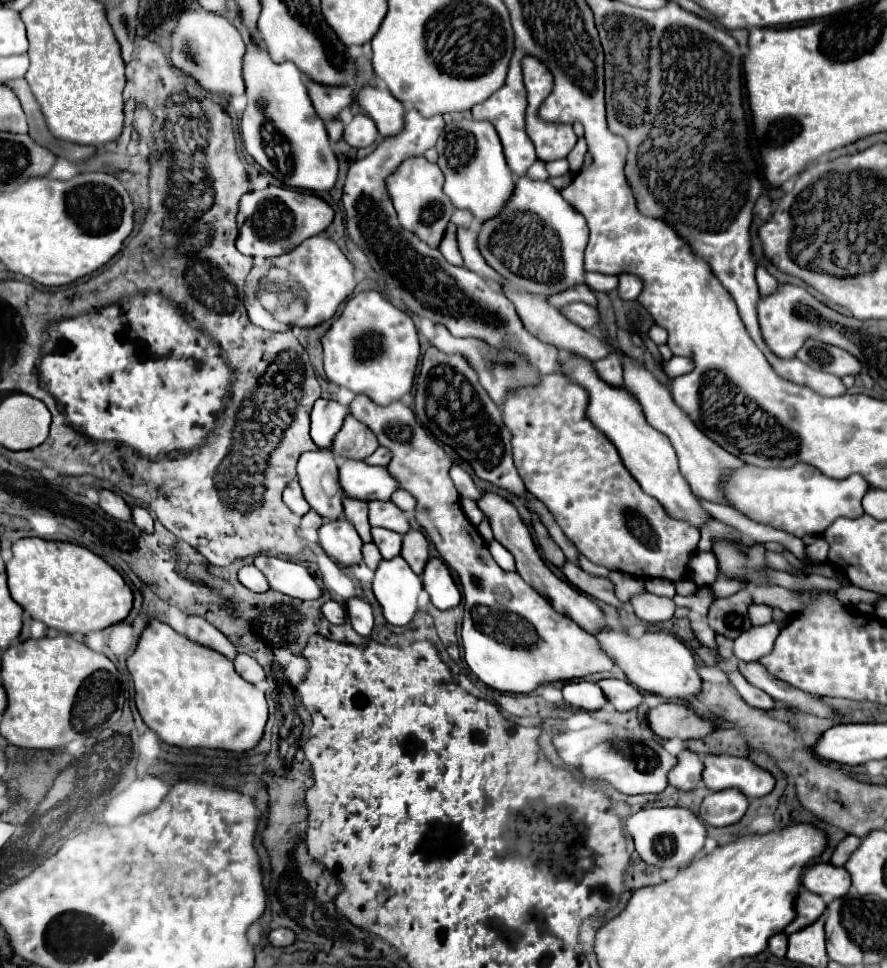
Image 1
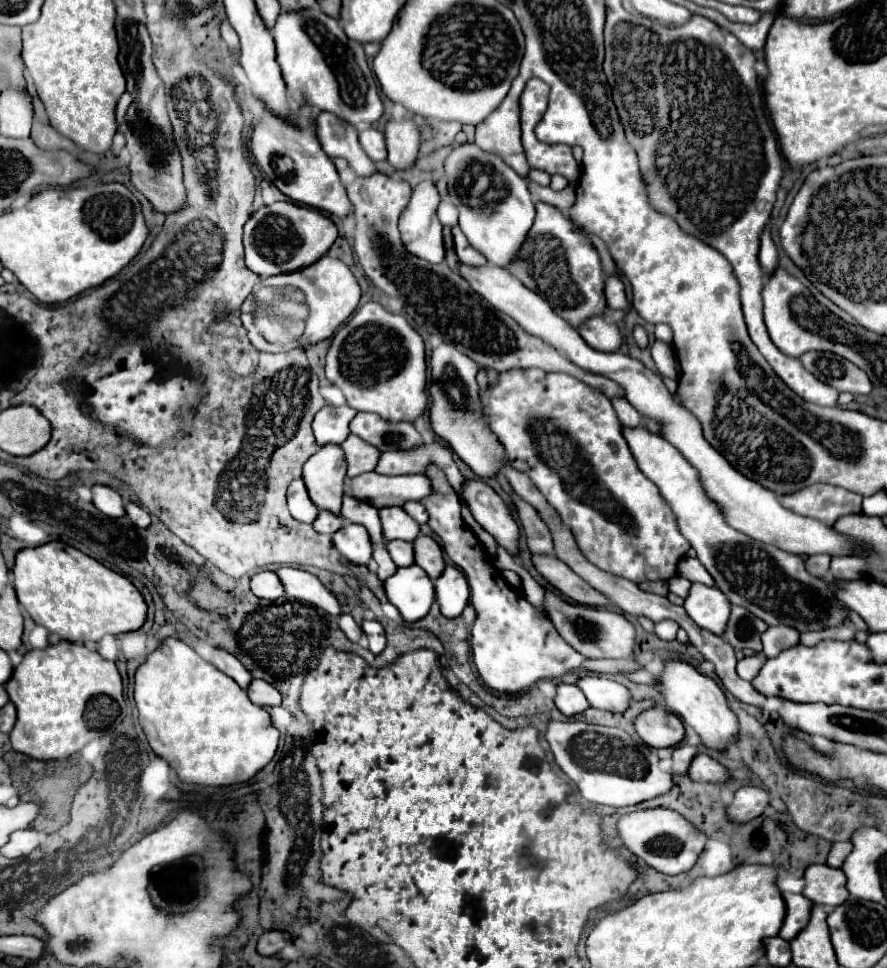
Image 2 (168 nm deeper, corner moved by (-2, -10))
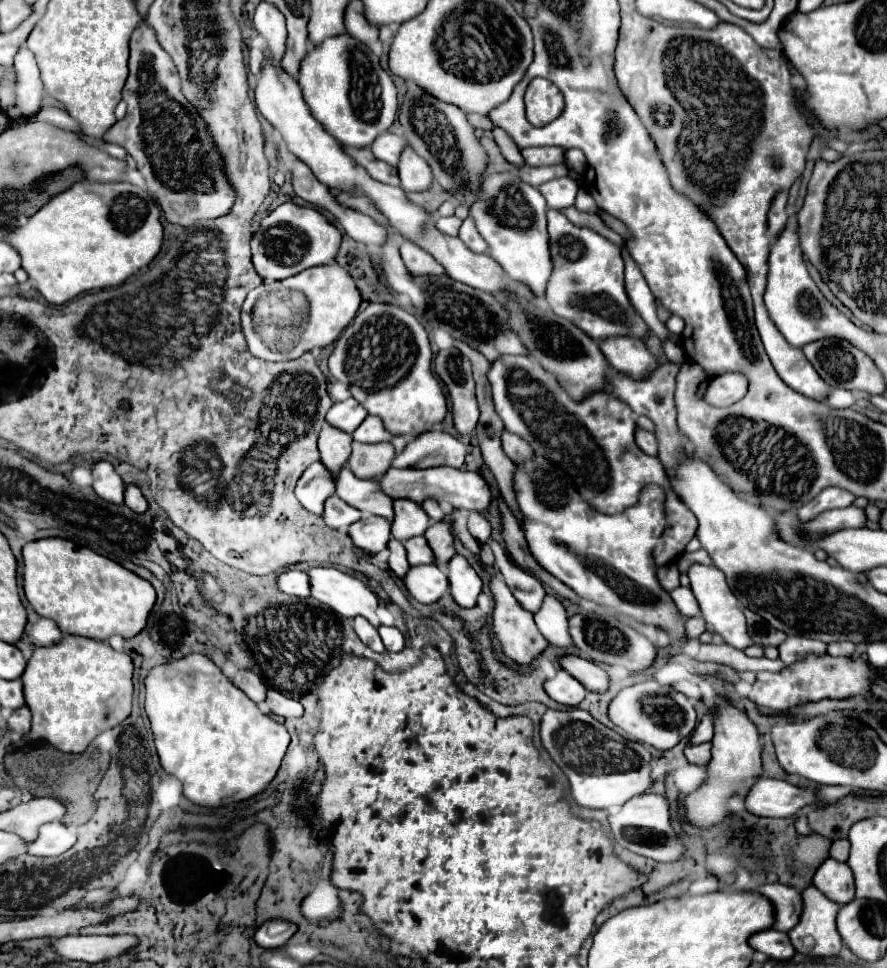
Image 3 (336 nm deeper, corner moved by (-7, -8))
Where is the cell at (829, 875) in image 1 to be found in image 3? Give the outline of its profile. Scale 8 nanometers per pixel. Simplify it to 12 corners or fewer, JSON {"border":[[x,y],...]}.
{"border":[[827,858],[813,886],[837,904],[855,898],[851,868]]}

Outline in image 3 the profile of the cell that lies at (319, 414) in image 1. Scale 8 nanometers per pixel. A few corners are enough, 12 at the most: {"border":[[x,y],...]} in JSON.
{"border":[[347,398],[329,408],[329,426],[353,434],[367,412]]}

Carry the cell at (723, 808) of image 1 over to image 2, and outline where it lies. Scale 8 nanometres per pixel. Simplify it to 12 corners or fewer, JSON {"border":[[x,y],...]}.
{"border":[[744,786],[726,808],[734,822],[748,822],[770,806],[770,790]]}

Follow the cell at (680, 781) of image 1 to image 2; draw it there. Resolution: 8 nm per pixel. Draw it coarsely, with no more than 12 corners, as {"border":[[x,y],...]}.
{"border":[[680,744],[674,754],[674,774],[686,774],[698,748]]}

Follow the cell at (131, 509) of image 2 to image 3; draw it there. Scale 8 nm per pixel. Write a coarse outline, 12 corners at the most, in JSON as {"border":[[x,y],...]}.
{"border":[[127,486],[125,504],[137,512],[147,512],[147,500],[137,486]]}

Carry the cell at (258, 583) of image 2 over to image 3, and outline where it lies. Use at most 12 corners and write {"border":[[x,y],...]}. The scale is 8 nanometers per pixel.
{"border":[[285,570],[277,576],[281,592],[307,598],[307,574]]}

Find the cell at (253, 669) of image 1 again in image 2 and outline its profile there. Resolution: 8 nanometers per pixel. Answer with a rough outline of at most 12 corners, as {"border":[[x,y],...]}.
{"border":[[252,680],[248,698],[262,708],[280,706],[270,682]]}

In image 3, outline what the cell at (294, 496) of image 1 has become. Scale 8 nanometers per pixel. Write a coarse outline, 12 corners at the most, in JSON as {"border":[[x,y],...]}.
{"border":[[321,462],[311,464],[295,486],[301,506],[317,516],[335,494]]}

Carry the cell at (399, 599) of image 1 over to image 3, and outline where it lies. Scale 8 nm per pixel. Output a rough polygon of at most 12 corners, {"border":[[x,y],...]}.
{"border":[[435,564],[409,568],[403,584],[419,604],[437,602],[449,588]]}

